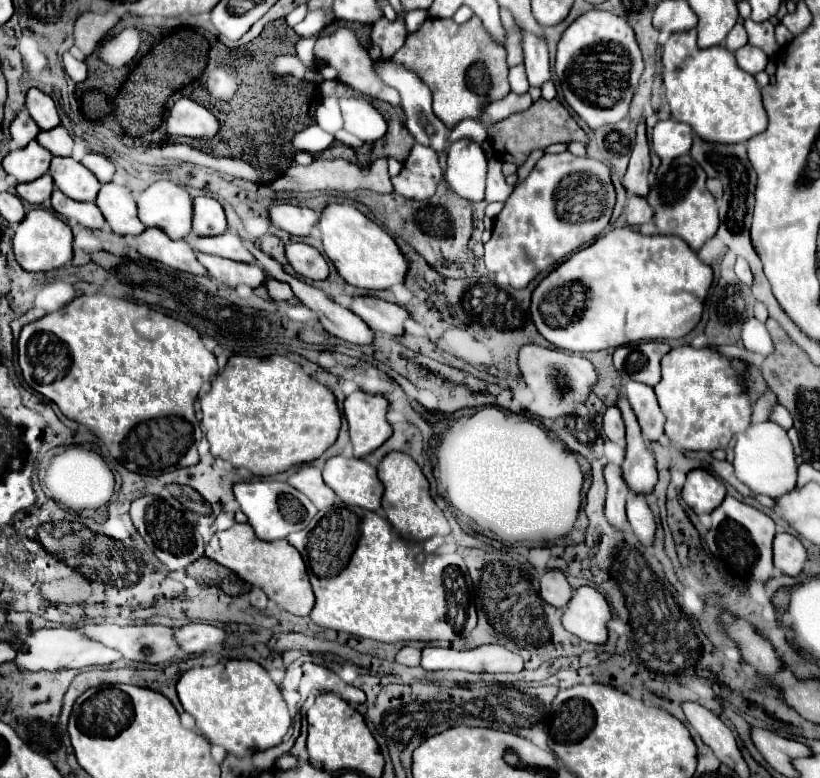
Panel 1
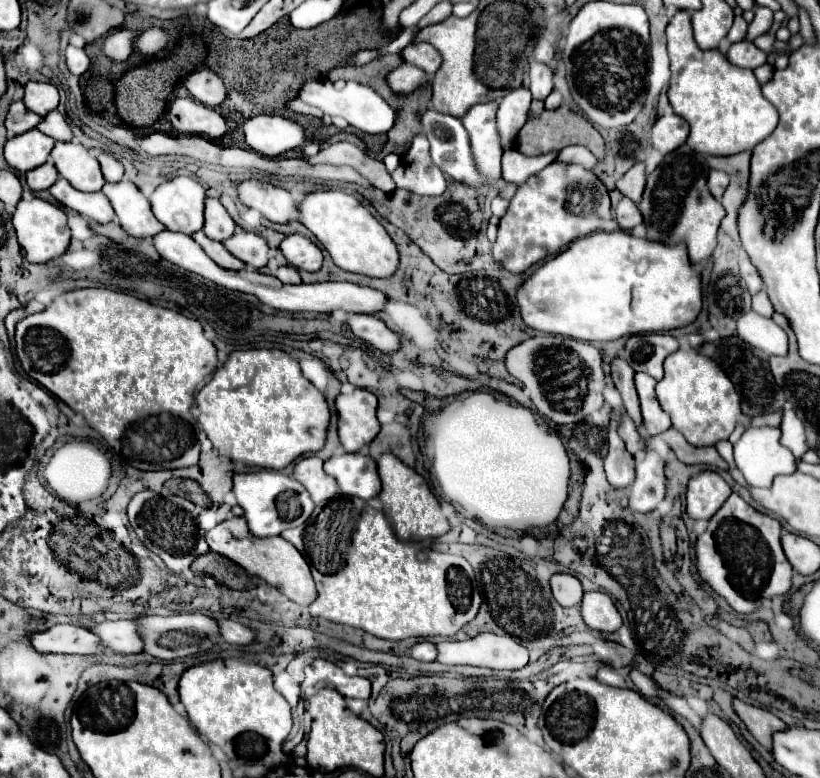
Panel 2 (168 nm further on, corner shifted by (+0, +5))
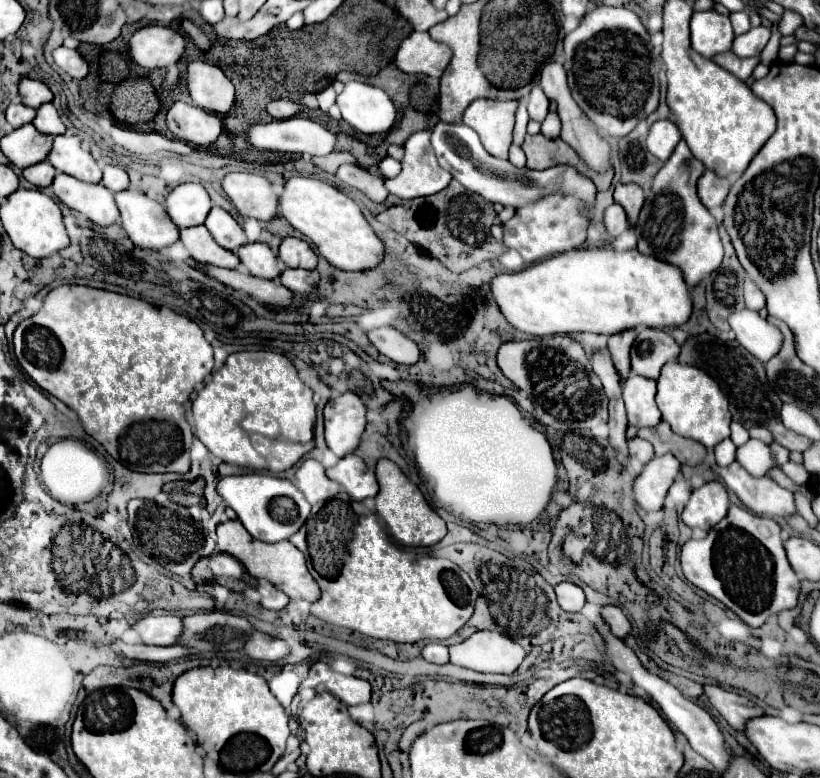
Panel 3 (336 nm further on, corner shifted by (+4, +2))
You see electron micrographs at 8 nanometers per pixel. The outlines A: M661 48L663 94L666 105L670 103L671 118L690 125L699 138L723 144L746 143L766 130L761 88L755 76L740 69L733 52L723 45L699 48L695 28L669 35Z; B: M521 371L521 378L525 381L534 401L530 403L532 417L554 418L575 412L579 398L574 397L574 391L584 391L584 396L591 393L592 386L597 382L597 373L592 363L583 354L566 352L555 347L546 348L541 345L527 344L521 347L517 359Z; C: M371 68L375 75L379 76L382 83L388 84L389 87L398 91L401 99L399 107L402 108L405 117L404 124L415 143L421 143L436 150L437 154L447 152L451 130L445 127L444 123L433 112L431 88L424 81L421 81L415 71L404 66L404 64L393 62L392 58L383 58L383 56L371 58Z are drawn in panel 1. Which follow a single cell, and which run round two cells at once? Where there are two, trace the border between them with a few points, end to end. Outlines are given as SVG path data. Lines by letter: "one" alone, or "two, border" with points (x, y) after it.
A: one
B: one
C: one

